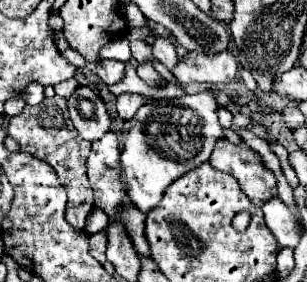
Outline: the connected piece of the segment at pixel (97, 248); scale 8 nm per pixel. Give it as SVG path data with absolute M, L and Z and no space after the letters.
M96 232L90 236L90 254L98 262L106 262L106 232Z

